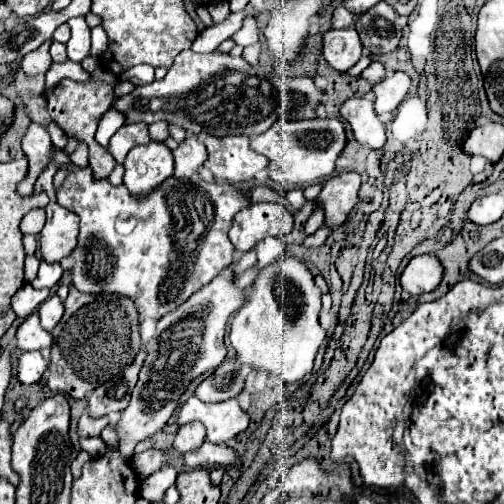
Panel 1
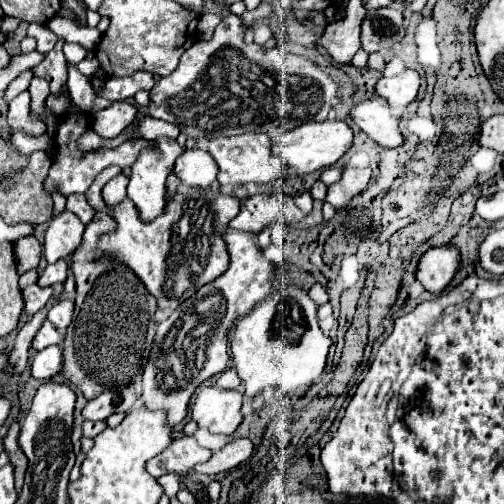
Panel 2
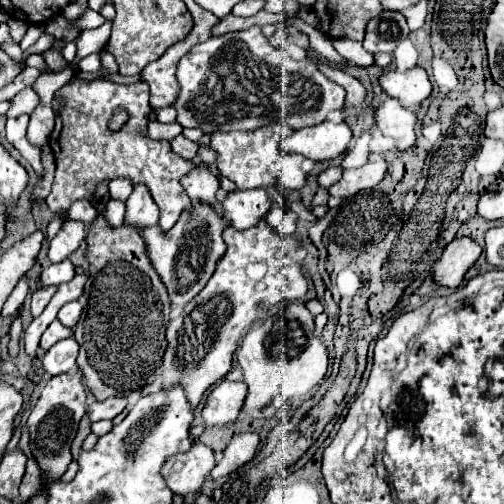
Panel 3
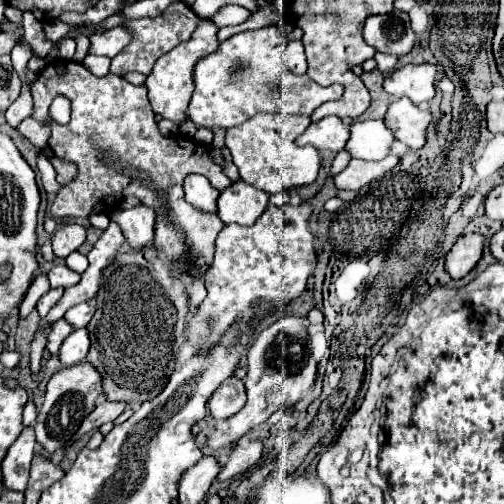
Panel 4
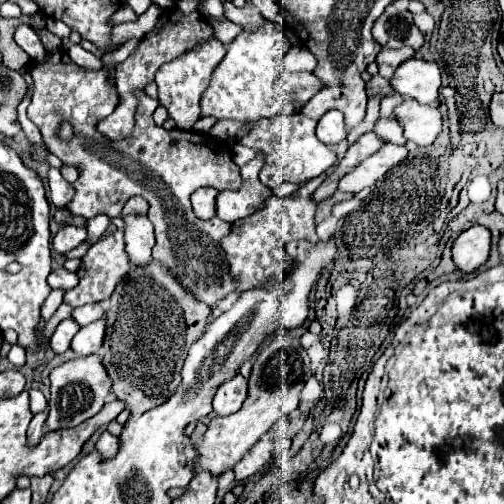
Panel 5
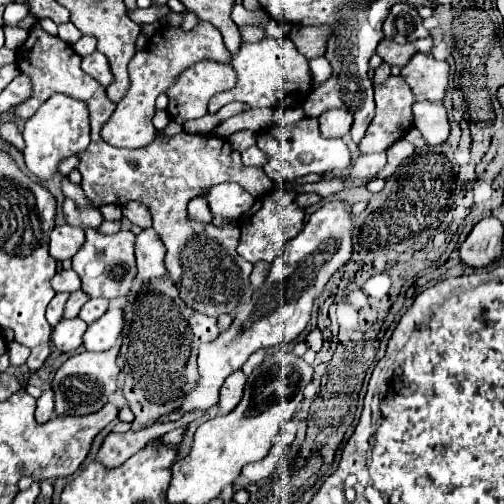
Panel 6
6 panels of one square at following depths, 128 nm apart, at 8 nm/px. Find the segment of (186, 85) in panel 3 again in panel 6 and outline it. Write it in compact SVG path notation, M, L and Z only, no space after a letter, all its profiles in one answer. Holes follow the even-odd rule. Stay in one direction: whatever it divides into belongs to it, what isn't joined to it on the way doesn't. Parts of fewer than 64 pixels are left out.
M288 36L282 38L262 38L254 44L240 44L240 52L232 56L232 68L238 76L234 88L228 92L218 92L208 102L208 112L218 112L228 102L244 102L252 108L288 108L300 106L312 90L312 74L306 58L296 50L294 42Z

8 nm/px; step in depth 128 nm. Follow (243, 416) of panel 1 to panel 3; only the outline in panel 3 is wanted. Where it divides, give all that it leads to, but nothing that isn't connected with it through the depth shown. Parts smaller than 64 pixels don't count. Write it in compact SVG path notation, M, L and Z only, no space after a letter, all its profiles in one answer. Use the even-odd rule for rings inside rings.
M222 380L220 384L212 386L204 408L202 408L202 420L204 426L228 426L234 424L242 404L246 398L246 384L244 382L228 382Z

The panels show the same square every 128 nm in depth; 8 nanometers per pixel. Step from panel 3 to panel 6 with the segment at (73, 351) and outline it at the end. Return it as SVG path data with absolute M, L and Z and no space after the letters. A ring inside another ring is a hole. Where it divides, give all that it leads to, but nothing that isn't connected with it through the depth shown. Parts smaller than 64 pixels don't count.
M110 308L104 316L100 316L96 322L88 326L84 332L84 348L90 352L102 352L116 344L120 332L124 326L124 314L122 308Z

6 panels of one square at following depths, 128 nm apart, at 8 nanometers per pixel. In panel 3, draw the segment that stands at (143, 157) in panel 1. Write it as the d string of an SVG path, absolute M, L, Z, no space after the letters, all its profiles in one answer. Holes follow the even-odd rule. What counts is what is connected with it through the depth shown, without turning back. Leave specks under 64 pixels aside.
M182 134L176 136L176 138L172 138L172 140L170 140L170 146L172 146L172 150L174 150L176 154L180 154L180 156L186 158L186 160L194 160L194 156L196 156L196 152L198 152L196 142L184 138ZM134 184L130 198L126 200L126 222L136 226L158 224L158 208L144 184Z

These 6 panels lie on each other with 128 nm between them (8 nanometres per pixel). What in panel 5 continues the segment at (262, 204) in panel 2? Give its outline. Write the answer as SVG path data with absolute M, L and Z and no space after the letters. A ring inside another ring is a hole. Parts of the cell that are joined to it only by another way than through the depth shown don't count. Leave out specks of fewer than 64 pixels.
M258 155L246 165L242 166L242 186L238 190L224 190L218 196L218 210L216 216L228 224L234 224L240 218L246 218L248 214L260 210L264 200L272 196L272 190L268 190L258 175L264 166L264 156Z

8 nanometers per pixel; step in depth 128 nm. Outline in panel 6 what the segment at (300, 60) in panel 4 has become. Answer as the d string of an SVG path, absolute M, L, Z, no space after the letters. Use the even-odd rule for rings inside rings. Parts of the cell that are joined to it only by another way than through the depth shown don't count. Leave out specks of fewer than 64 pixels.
M322 56L308 60L308 64L310 64L310 70L312 70L312 82L314 82L314 86L320 84L326 78L326 74L330 74L330 70L332 70L332 66L328 64L328 60L322 58Z

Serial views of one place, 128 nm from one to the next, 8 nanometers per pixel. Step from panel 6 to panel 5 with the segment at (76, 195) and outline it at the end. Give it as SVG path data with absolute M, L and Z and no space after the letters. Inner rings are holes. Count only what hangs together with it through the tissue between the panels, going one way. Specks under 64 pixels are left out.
M50 168L50 170L48 170L48 186L50 186L50 200L52 200L54 206L58 206L58 208L62 208L62 206L66 204L66 200L74 196L74 186L68 184L68 182L62 178L60 170L56 170L56 168Z

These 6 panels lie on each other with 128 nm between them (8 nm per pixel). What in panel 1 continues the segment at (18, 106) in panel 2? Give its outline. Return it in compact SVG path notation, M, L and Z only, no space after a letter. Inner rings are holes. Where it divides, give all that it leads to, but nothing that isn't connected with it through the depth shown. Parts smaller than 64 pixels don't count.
M36 122L30 124L28 132L22 138L22 150L28 158L28 176L18 184L20 196L32 196L34 194L34 182L40 176L44 168L54 164L60 168L62 164L68 166L68 176L64 184L56 190L56 202L70 212L80 216L80 234L78 234L78 246L72 252L72 286L80 292L94 292L94 294L114 294L132 298L136 302L138 320L154 318L160 320L168 312L176 310L180 304L184 304L194 292L198 292L202 286L206 286L220 270L230 266L234 262L234 244L228 238L228 230L232 226L232 218L250 204L248 192L236 190L230 184L216 184L216 182L204 182L200 178L196 180L180 180L176 176L170 176L156 188L156 192L150 192L148 196L132 196L128 188L112 186L108 178L94 180L92 168L76 168L76 164L70 162L66 150L54 150L54 144L50 142L48 130ZM186 234L192 234L192 240L186 240ZM184 238L184 240L182 240ZM108 262L108 264L104 264Z

